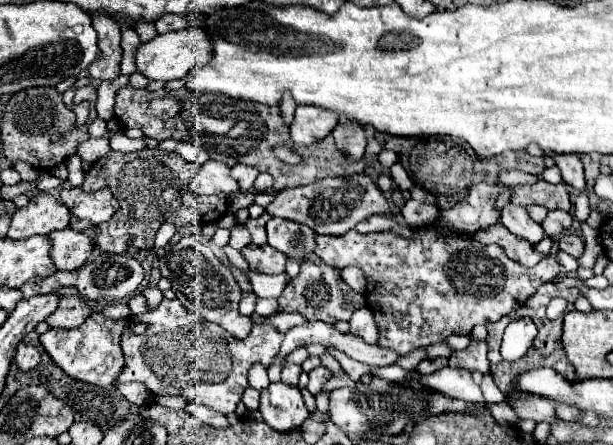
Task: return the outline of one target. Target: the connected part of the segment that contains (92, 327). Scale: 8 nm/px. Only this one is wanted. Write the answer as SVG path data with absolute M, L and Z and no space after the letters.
M92 313L82 327L76 329L48 329L40 335L40 341L56 365L70 377L92 383L98 387L110 387L124 369L124 355L120 351L120 335L126 329L126 321L106 319L102 313Z

